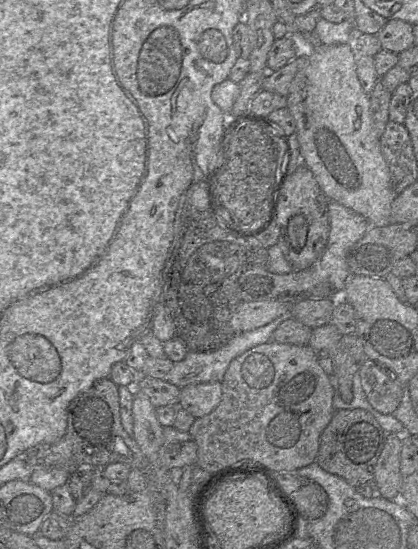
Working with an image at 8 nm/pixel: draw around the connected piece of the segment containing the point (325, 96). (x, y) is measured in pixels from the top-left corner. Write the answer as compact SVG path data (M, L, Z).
M316 43L312 54L305 59L304 66L291 83L286 108L295 121L303 164L312 172L323 194L361 215L371 227L390 224L392 202L398 194L392 187L390 171L381 153L380 139L372 121L369 94L359 82L356 53L351 44Z

